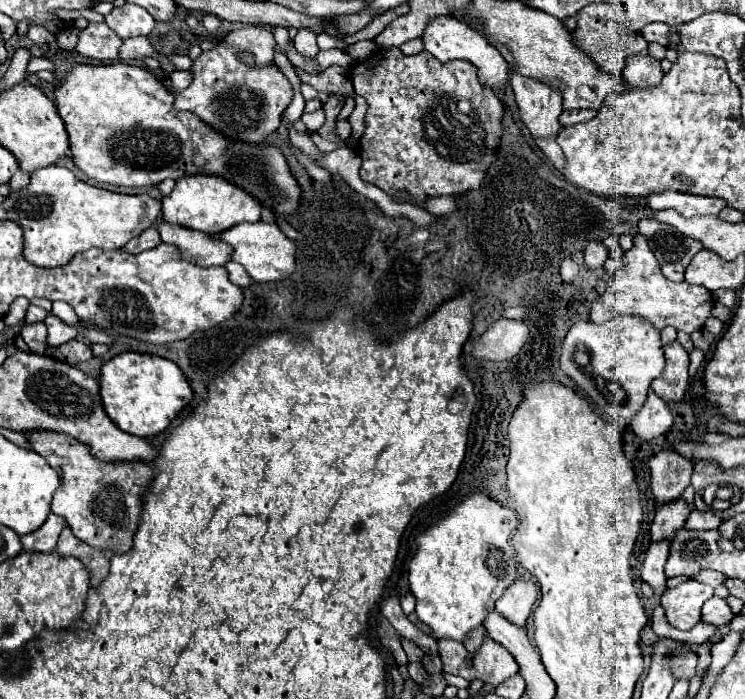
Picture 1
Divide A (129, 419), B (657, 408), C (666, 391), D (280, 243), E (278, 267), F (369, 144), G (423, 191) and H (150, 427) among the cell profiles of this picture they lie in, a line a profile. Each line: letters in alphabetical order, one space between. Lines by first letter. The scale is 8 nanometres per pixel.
A H
B
C
D E
F G

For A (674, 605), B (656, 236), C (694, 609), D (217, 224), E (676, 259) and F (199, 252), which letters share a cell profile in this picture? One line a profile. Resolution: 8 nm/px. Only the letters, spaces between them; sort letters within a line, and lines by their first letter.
A C
B E
D
F

